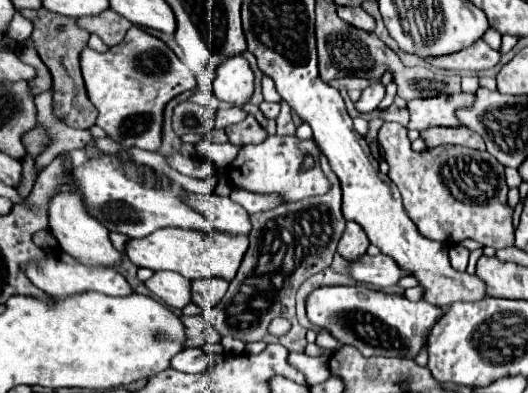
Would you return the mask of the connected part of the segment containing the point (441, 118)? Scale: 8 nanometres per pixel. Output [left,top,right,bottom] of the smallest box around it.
[408,93,474,129]

